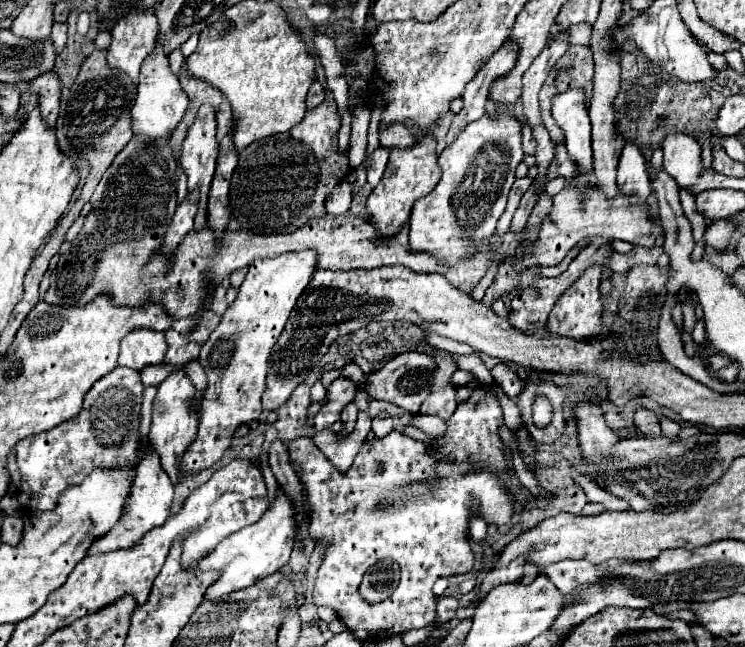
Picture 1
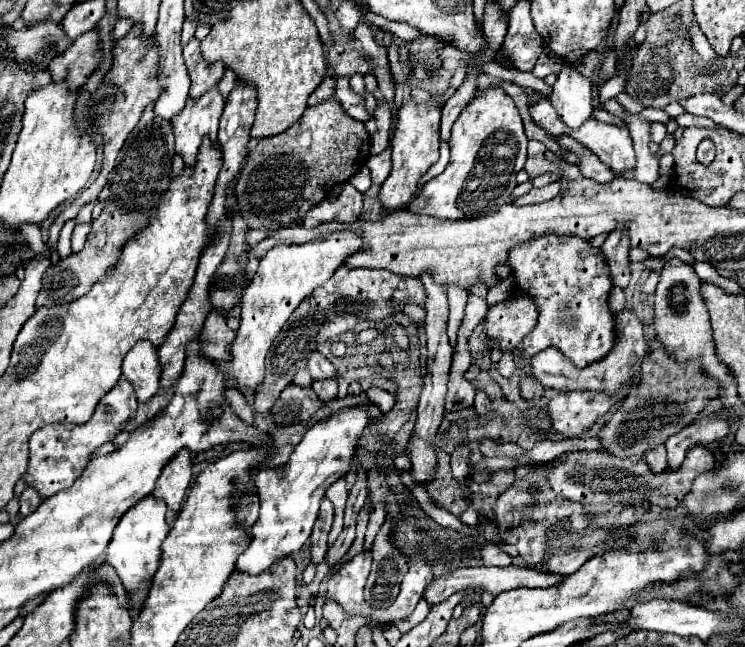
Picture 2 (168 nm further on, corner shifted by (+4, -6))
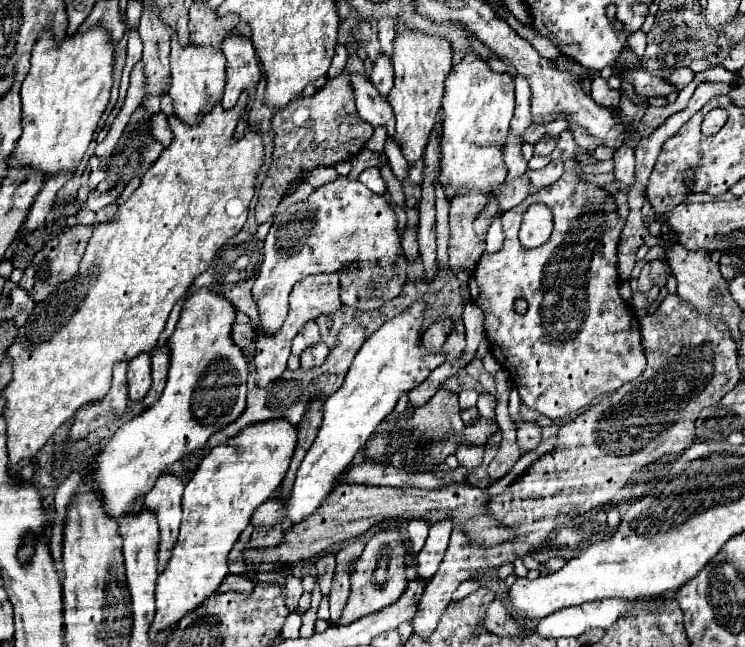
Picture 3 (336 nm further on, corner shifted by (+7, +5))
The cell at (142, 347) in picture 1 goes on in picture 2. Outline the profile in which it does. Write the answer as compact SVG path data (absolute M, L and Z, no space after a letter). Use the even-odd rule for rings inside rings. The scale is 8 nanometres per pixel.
M146 341L134 345L124 357L122 375L134 385L140 403L156 395L162 375L162 367L158 367L158 347Z

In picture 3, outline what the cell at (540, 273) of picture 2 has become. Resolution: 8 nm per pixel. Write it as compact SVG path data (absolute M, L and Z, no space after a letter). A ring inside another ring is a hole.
M565 172L555 184L535 192L529 200L507 210L501 216L505 246L489 254L485 252L469 278L471 302L475 302L485 316L485 336L491 344L491 352L501 366L507 366L521 402L547 418L563 418L579 408L591 404L597 396L609 390L619 390L623 384L635 380L645 370L645 354L641 346L641 332L635 314L619 296L617 274L617 244L625 220L617 216L617 202L607 196L603 186L587 182L579 172ZM533 202L543 202L553 210L555 228L551 238L533 250L519 244L517 232L523 212ZM525 298L529 304L527 314L519 316L513 310L513 302Z

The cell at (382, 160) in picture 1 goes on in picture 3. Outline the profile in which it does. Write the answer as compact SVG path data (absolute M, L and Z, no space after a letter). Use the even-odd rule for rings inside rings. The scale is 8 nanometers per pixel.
M379 54L373 70L371 70L371 82L373 86L381 92L381 96L387 96L387 92L393 86L393 68L391 68L391 58L387 54Z

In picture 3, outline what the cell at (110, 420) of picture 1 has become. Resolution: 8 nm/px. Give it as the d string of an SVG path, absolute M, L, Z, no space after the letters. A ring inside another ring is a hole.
M127 360L115 364L115 368L113 368L115 380L113 380L113 386L109 388L109 392L103 396L103 400L95 400L91 404L85 404L77 412L75 424L71 426L71 432L69 432L71 442L87 438L91 432L117 420L123 414L123 410L127 408L125 370L127 370Z

